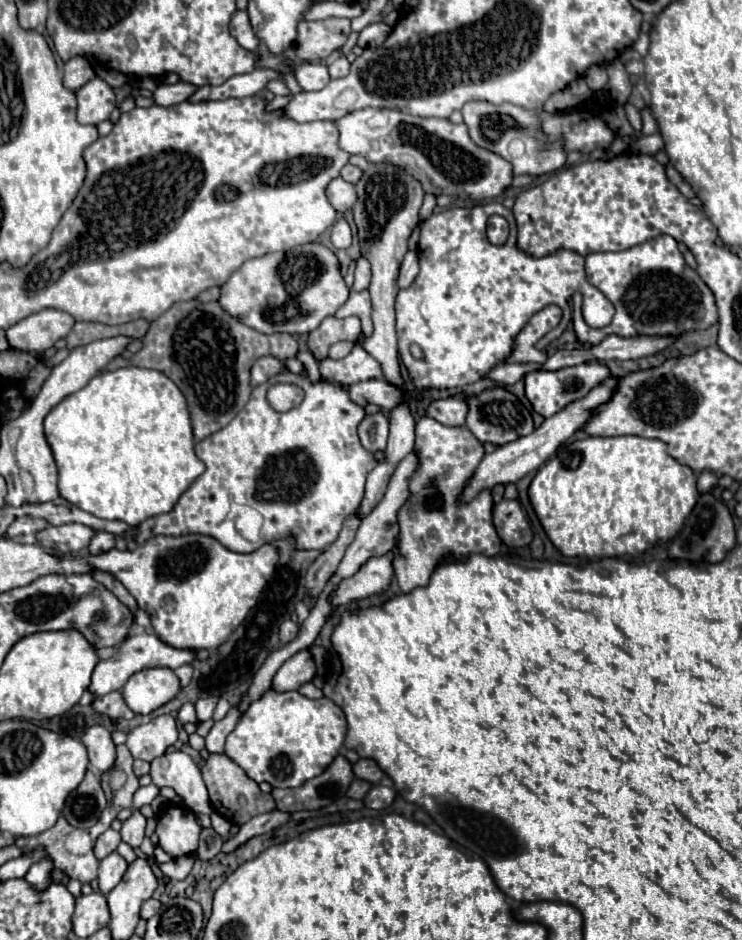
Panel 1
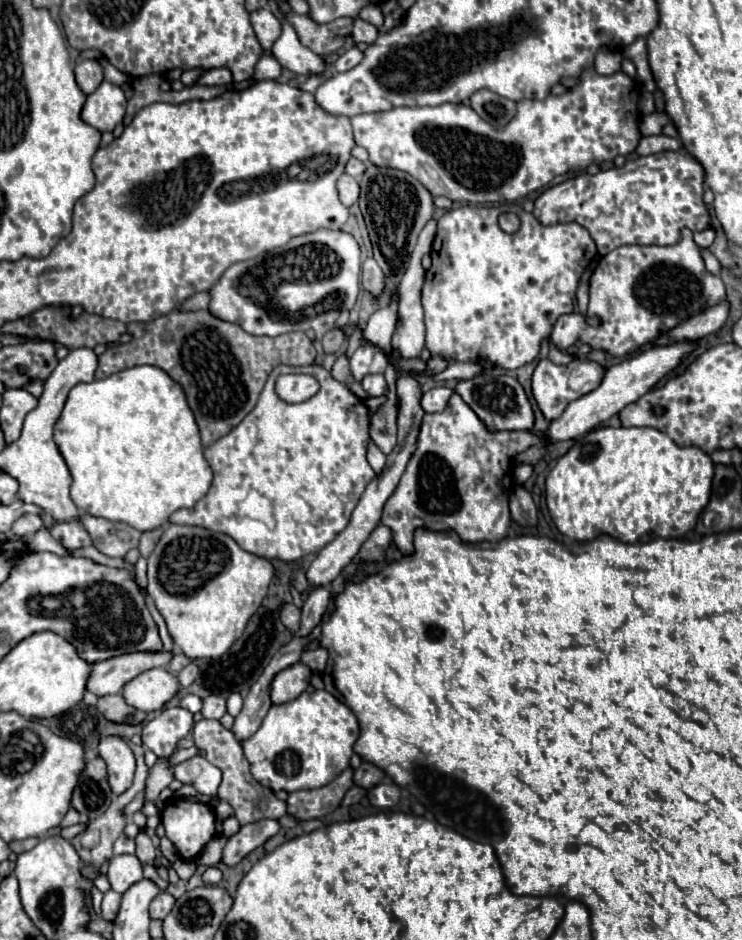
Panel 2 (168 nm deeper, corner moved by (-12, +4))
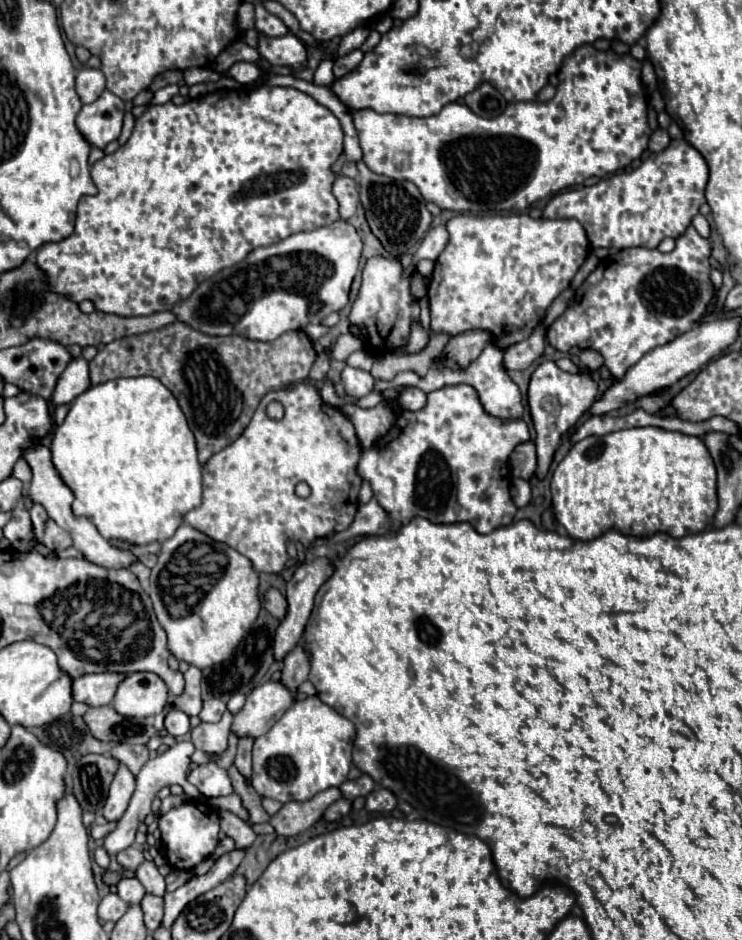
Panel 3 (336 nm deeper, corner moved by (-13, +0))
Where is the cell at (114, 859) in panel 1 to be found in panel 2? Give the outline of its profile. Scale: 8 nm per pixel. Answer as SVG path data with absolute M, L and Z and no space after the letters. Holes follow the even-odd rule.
M113 856L109 862L109 870L107 870L107 878L111 882L111 888L119 894L127 892L133 884L137 884L139 880L143 880L143 868L141 862L137 860L137 856Z

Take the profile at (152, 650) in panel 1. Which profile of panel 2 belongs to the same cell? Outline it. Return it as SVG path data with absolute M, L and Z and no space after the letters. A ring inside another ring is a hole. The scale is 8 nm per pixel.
M133 652L115 656L113 660L103 660L101 664L93 664L87 680L87 690L95 696L119 694L121 688L141 672L155 666L167 666L171 656L173 654L169 652Z

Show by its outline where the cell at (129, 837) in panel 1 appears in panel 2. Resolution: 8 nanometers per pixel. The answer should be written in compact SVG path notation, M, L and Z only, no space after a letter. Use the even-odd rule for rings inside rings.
M139 832L139 836L137 836L137 858L139 858L139 862L145 866L145 864L155 864L155 858L157 858L157 854L155 854L155 846L151 844L151 838L149 836L145 836L143 832Z

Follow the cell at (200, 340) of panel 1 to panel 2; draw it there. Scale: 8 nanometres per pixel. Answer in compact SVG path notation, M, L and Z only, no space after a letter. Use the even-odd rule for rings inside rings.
M207 310L201 312L169 312L167 316L161 316L153 322L131 322L129 330L131 342L119 344L113 348L107 348L99 356L99 366L95 372L95 378L107 378L109 374L133 368L133 366L143 366L151 364L161 370L165 370L185 392L187 404L195 416L195 422L201 430L201 442L207 448L215 440L223 438L229 434L257 404L257 398L267 382L267 376L271 370L279 364L289 364L289 366L309 366L315 360L315 348L313 342L307 338L305 332L289 332L281 334L279 338L267 338L267 336L251 336L241 326L229 324L223 320L217 320L211 316Z

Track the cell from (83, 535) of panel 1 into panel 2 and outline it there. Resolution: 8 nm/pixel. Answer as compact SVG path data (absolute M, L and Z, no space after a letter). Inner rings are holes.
M53 524L51 536L69 550L91 546L91 538L81 524Z

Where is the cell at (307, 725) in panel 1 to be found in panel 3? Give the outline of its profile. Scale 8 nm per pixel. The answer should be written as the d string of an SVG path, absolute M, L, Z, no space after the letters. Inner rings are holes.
M318 696L296 700L292 708L288 708L286 714L266 734L256 738L252 752L252 776L250 776L252 786L262 798L272 798L282 804L290 800L310 800L322 790L340 786L346 780L352 764L354 732L356 732L354 724L346 720L342 714L338 714L334 708L324 704Z

